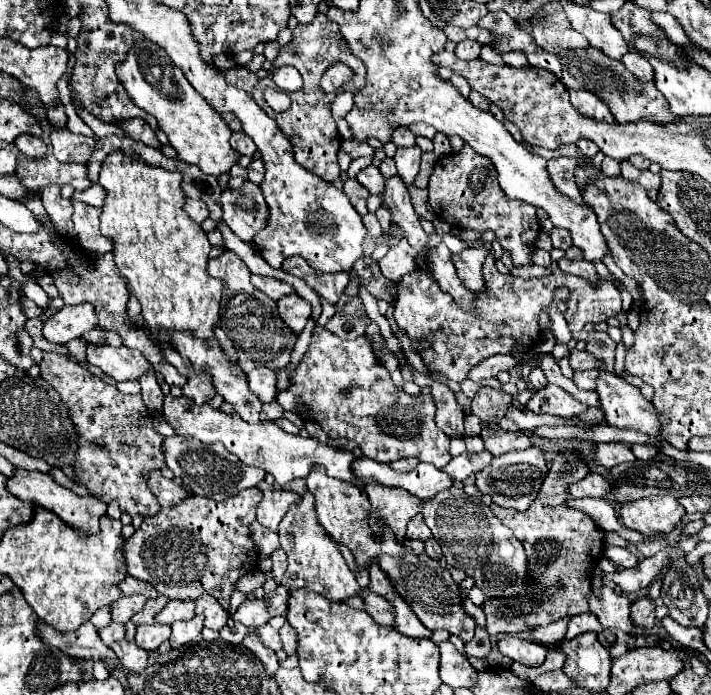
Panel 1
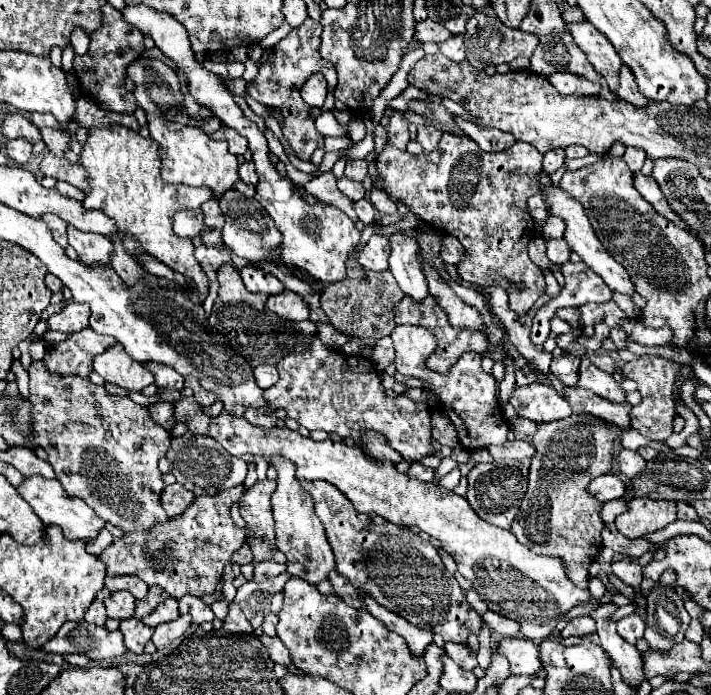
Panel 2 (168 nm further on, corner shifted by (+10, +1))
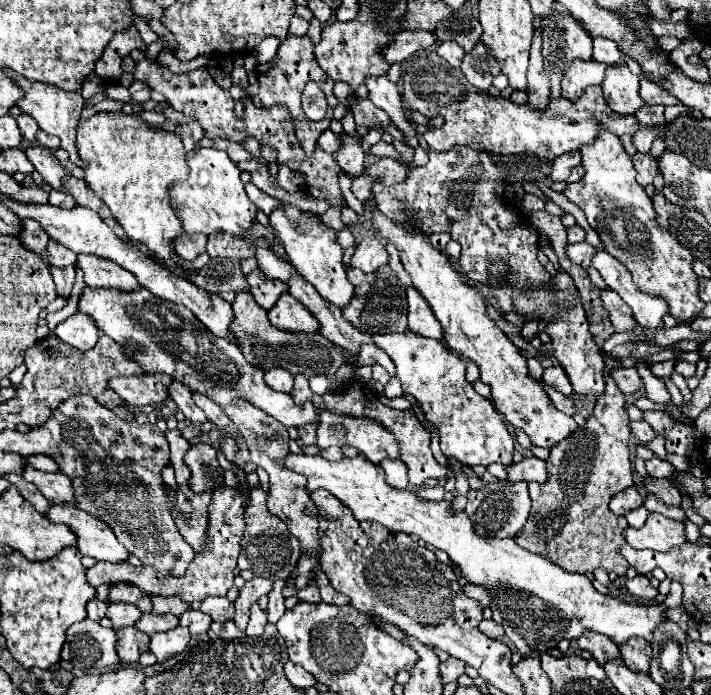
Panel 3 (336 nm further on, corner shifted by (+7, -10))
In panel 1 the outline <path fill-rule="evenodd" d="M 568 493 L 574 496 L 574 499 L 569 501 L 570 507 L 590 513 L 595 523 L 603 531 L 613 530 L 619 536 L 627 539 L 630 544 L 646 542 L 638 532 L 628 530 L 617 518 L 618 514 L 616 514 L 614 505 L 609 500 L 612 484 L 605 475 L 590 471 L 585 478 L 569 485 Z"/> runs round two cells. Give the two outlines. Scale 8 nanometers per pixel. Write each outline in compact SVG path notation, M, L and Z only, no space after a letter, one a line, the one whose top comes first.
M590 471L585 478L569 485L568 493L571 493L574 499L585 497L609 499L612 484L605 475Z
M577 498L569 501L570 507L577 508L579 511L590 513L595 523L600 526L601 529L617 532L619 536L627 539L630 544L637 544L639 542L646 542L638 532L628 530L624 526L618 514L614 510L614 505L610 503L609 499L604 498Z

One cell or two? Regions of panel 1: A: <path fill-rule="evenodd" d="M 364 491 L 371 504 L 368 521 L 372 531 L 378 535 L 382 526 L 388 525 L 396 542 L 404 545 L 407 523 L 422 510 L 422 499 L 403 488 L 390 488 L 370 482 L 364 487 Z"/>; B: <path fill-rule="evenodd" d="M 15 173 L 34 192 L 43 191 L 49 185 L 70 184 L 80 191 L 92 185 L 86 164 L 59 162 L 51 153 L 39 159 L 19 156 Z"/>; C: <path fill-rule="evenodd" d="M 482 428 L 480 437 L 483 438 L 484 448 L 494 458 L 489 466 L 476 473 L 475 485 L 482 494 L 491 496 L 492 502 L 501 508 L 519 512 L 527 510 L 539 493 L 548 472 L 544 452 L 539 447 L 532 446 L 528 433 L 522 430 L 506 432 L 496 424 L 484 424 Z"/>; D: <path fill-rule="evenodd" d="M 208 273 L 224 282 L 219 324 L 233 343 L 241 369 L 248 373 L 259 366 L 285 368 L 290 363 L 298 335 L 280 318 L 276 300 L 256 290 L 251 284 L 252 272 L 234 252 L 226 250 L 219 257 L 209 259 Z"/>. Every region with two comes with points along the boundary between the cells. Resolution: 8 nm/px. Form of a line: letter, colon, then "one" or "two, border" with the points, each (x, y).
A: one
B: one
C: two, border (531, 446), (524, 449), (512, 449), (494, 457)
D: one

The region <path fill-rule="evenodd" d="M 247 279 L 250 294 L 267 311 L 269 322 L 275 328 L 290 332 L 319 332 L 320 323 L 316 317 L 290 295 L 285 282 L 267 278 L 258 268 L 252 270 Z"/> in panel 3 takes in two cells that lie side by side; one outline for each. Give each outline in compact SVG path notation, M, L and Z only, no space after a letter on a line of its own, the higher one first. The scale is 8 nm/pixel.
M256 268L247 275L249 292L256 303L268 311L276 304L284 292L289 292L289 287L280 280L267 278L262 270Z
M284 292L267 311L269 322L275 328L290 332L319 332L320 323L312 313L289 292Z

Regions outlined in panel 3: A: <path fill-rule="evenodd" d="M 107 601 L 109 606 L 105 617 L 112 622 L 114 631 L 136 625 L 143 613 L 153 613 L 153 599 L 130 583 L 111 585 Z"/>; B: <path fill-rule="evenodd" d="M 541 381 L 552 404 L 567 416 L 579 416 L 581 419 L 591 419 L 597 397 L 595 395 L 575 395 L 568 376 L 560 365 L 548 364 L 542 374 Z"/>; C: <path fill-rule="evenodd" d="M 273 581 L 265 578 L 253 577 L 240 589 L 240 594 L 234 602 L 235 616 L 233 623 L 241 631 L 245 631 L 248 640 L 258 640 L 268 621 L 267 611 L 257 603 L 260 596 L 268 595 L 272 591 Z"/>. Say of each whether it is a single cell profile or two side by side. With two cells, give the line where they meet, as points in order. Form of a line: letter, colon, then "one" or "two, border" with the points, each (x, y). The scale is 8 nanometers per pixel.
A: two, border (109, 603), (133, 603), (142, 613)
B: two, border (545, 387), (549, 386), (562, 393), (573, 394)
C: two, border (256, 603), (249, 609), (245, 630)

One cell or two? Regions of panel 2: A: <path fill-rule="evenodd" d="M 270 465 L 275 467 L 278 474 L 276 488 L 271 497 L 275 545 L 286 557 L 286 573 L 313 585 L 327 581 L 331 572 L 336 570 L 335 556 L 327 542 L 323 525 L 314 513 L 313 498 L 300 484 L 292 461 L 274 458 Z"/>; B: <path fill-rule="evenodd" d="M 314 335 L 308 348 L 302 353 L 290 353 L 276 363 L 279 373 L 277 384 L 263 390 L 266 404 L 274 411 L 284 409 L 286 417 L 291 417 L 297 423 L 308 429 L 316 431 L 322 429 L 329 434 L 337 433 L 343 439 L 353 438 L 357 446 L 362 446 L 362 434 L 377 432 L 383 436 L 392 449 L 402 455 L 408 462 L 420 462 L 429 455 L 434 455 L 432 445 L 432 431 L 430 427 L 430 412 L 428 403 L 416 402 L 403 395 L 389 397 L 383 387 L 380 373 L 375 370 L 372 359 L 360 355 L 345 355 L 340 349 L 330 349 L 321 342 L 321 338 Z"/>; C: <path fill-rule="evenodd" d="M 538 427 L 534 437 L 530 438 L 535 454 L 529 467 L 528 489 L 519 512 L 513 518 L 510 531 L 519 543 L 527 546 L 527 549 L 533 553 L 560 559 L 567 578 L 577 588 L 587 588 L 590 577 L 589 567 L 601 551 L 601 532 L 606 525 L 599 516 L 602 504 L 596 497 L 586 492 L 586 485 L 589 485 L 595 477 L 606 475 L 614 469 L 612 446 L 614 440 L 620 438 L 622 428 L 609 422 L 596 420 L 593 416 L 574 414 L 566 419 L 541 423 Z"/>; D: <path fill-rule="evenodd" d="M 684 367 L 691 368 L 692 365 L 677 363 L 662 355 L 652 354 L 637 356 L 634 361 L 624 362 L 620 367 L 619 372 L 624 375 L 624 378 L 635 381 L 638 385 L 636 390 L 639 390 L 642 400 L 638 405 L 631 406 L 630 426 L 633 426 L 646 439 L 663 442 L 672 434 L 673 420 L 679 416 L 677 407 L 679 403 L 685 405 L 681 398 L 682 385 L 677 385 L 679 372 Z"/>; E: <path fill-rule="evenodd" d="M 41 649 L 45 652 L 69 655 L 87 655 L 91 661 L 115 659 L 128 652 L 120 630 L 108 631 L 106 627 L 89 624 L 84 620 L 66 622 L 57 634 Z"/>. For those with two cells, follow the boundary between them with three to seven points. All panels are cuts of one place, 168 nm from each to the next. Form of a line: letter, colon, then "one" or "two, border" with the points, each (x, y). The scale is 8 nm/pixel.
A: one
B: one
C: one
D: one
E: one

